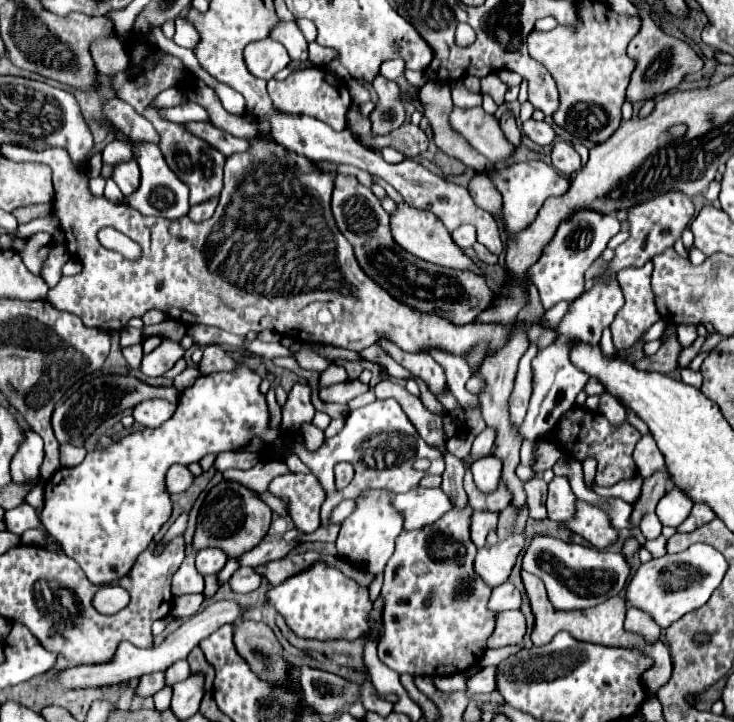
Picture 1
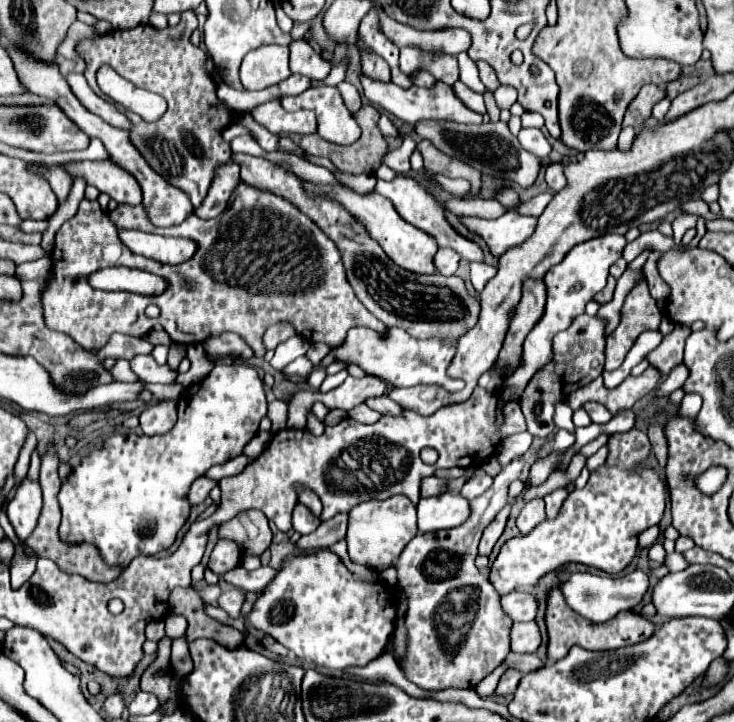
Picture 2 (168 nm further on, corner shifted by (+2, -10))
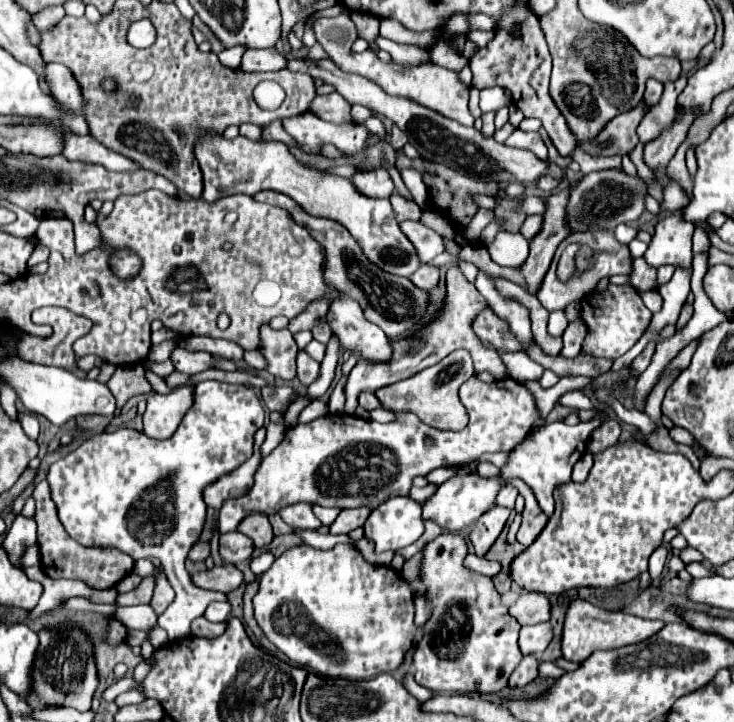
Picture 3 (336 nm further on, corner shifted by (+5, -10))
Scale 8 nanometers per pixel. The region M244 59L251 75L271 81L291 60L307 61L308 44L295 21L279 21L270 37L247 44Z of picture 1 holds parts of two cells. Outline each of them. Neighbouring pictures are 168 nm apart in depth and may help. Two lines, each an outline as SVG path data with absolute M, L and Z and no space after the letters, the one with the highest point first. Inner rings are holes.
M279 21L271 28L270 38L285 46L292 61L308 60L308 44L295 21Z
M270 37L247 44L244 59L251 75L266 81L274 79L291 61L285 46Z

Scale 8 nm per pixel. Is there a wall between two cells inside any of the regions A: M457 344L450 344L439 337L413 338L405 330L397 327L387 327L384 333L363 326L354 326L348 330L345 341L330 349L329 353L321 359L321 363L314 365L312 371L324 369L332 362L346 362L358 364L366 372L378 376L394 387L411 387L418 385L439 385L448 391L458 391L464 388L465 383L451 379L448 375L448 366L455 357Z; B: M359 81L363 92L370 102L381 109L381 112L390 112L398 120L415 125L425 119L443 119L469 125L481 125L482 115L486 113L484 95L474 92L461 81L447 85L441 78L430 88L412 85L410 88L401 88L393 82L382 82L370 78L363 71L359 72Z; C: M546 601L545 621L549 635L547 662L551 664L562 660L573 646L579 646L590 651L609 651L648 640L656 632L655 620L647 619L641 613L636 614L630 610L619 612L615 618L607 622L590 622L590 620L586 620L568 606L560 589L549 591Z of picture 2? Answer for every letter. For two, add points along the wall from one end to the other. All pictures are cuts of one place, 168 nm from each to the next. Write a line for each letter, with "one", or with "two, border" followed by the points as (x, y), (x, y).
A: one
B: two, border (452, 85), (453, 92), (469, 108), (482, 114)
C: one

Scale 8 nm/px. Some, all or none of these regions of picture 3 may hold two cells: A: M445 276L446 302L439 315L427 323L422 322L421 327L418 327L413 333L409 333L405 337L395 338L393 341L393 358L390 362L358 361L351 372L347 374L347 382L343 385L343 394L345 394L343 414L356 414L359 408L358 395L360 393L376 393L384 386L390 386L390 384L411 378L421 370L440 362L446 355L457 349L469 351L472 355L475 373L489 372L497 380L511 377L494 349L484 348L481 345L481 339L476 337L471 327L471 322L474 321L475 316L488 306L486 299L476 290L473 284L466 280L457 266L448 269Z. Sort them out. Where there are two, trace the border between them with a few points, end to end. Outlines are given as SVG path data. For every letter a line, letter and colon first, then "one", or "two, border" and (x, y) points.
A: one

